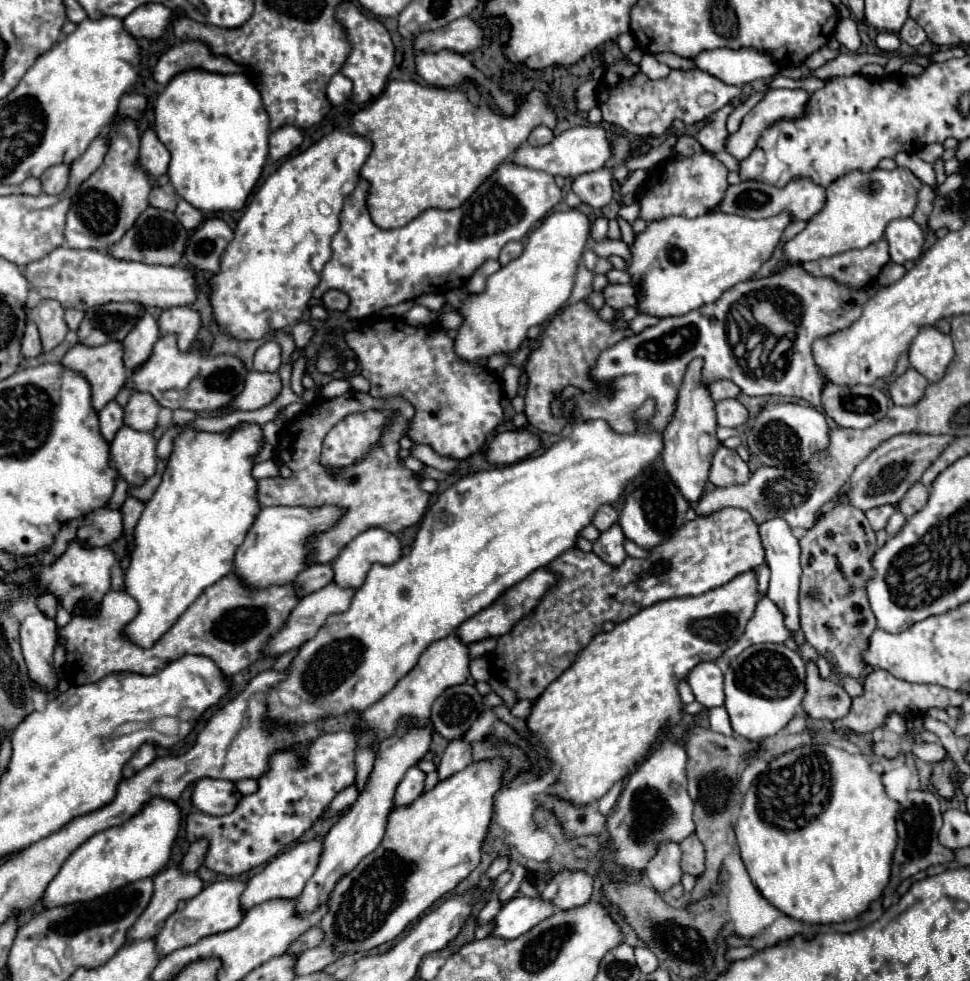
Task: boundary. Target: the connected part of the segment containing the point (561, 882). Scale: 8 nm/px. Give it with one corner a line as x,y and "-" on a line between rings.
564,870
546,884
540,896
544,900
550,900
560,910
578,908
582,904
588,904
592,894
592,882
592,876
586,872

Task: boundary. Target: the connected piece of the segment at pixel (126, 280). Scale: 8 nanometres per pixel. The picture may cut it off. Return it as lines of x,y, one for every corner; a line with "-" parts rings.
60,246
48,256
26,264
24,276
42,298
58,300
64,308
76,310
88,310
108,302
136,302
144,308
174,308
188,306
196,300
196,280
190,268
122,262
98,250
74,250

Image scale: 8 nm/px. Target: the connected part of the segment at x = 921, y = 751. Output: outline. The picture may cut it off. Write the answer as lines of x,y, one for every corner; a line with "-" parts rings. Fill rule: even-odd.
906,734
904,738
908,740
908,744
910,744
912,752
914,752
920,760
924,760
924,762
934,764
934,762
942,760
942,756
948,756
948,752
946,752
942,746
938,746
938,744
924,744
924,746
916,746
916,744
912,744
912,742
910,742
908,734

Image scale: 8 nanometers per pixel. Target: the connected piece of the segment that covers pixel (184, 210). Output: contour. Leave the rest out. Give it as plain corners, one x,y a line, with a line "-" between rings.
178,198
178,206
176,206
174,214
178,216
180,224
182,224
186,230
198,228
198,226
202,224
202,220
204,220
204,214
202,214
198,208
194,208
192,204
188,204
186,200
182,200
182,198

